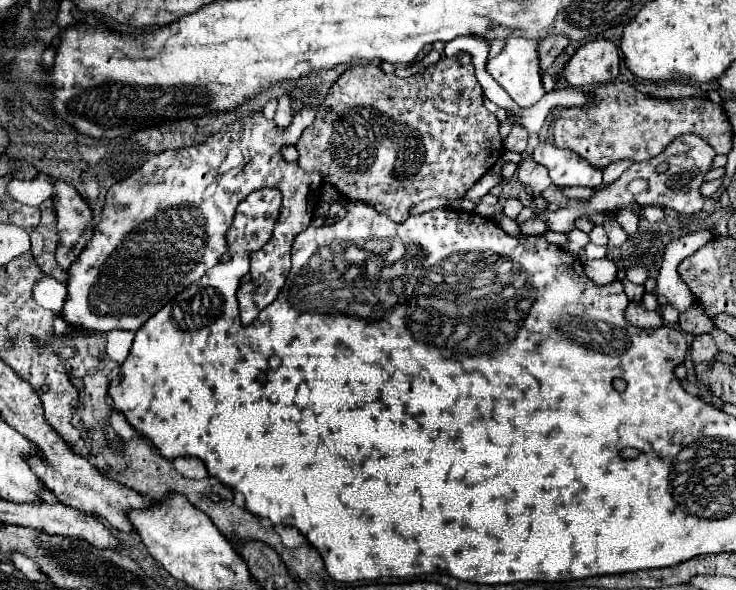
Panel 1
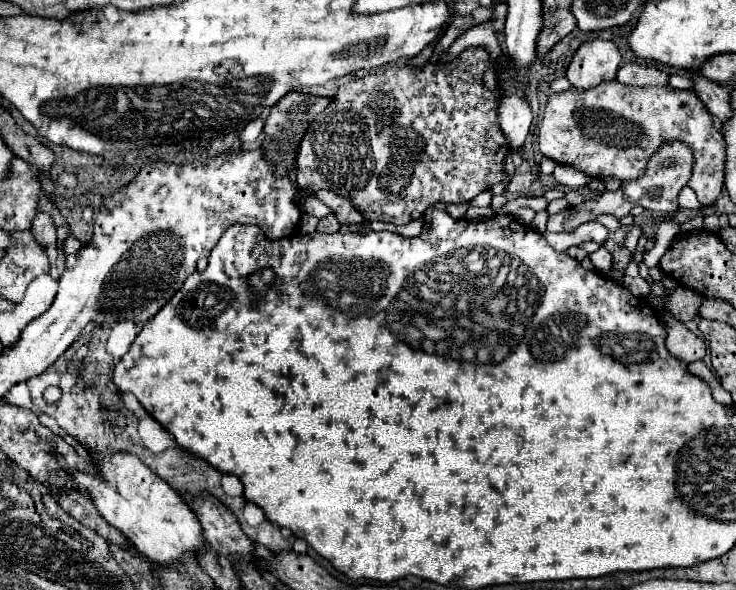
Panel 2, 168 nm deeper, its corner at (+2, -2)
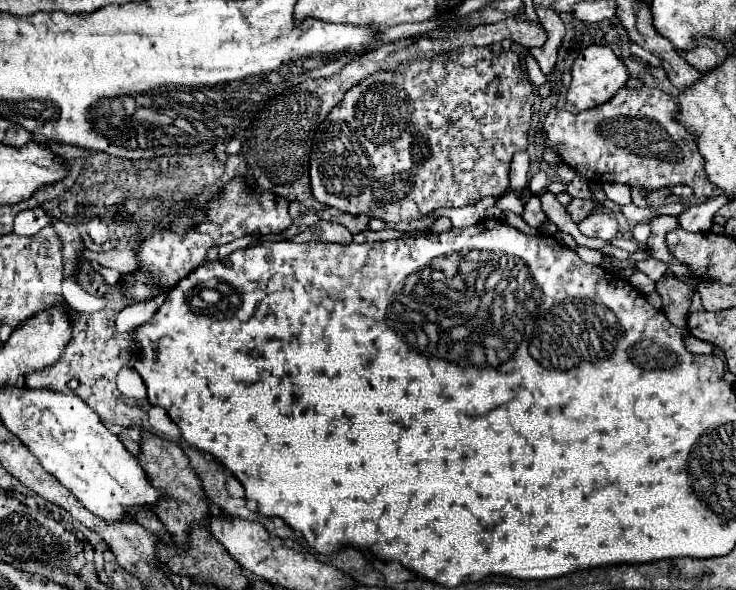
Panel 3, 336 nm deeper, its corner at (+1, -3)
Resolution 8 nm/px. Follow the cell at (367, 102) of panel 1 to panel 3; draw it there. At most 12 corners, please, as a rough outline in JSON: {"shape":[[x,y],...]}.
{"shape":[[514,51],[378,71],[318,127],[316,201],[384,223],[502,197]]}

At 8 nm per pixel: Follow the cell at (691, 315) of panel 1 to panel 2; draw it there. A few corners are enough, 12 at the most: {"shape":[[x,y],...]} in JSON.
{"shape":[[677,286],[665,308],[689,322],[699,314],[703,296]]}

